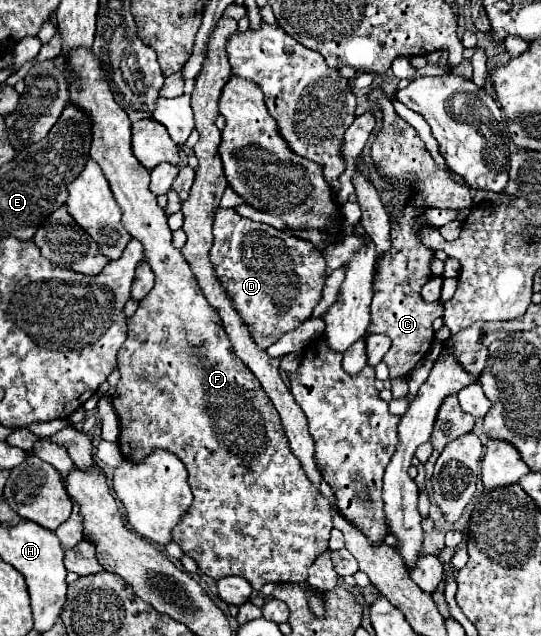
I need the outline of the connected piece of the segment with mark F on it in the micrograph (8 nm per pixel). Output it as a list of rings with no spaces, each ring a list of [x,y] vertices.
[[[77,47],[65,57],[65,65],[75,83],[69,83],[69,101],[85,111],[93,123],[91,157],[99,163],[111,193],[123,211],[123,227],[131,237],[143,243],[143,253],[155,273],[155,287],[139,303],[135,315],[127,321],[129,333],[117,353],[121,379],[113,395],[113,407],[121,421],[119,447],[125,459],[141,461],[153,449],[175,453],[189,473],[193,503],[173,527],[173,541],[185,555],[197,561],[199,571],[221,579],[225,575],[245,577],[255,591],[265,583],[307,581],[307,569],[313,559],[327,551],[333,529],[331,503],[307,479],[299,459],[291,453],[277,409],[265,395],[259,379],[237,359],[217,311],[207,303],[197,279],[183,253],[171,243],[167,215],[149,191],[149,171],[141,167],[131,151],[131,121],[115,103],[101,71],[101,61],[91,49]]]

